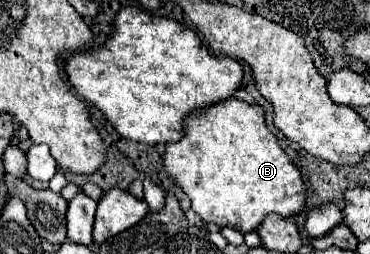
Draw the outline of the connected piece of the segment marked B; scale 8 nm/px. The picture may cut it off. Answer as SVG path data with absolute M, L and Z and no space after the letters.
M228 98L216 102L216 106L206 106L202 110L194 110L184 120L184 136L178 142L166 144L166 152L162 156L164 172L172 178L172 182L182 188L192 200L192 210L204 220L216 226L230 226L240 230L242 234L258 230L260 222L268 214L294 216L304 208L304 182L298 168L278 146L276 136L266 128L264 110L258 104L248 104L238 98Z

